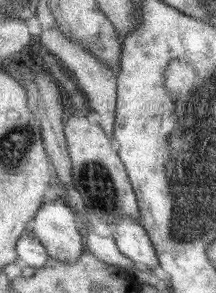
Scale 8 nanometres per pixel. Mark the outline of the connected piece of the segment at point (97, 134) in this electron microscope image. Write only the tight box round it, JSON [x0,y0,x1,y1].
[66,114,140,224]

